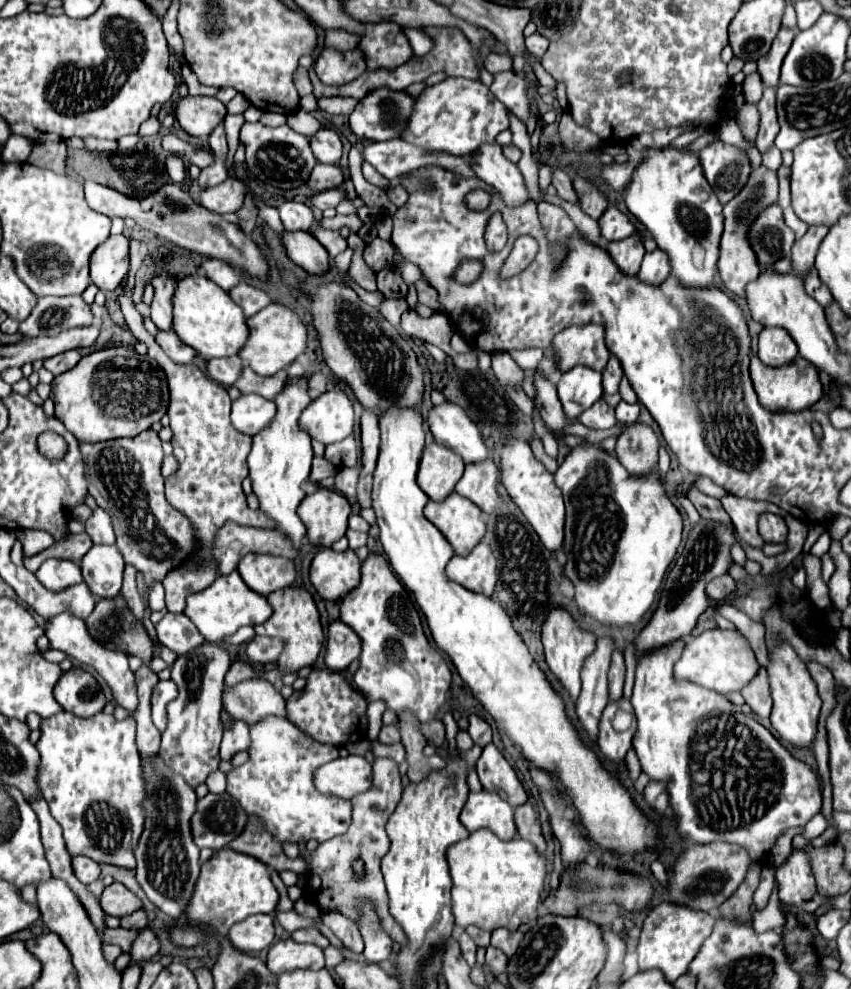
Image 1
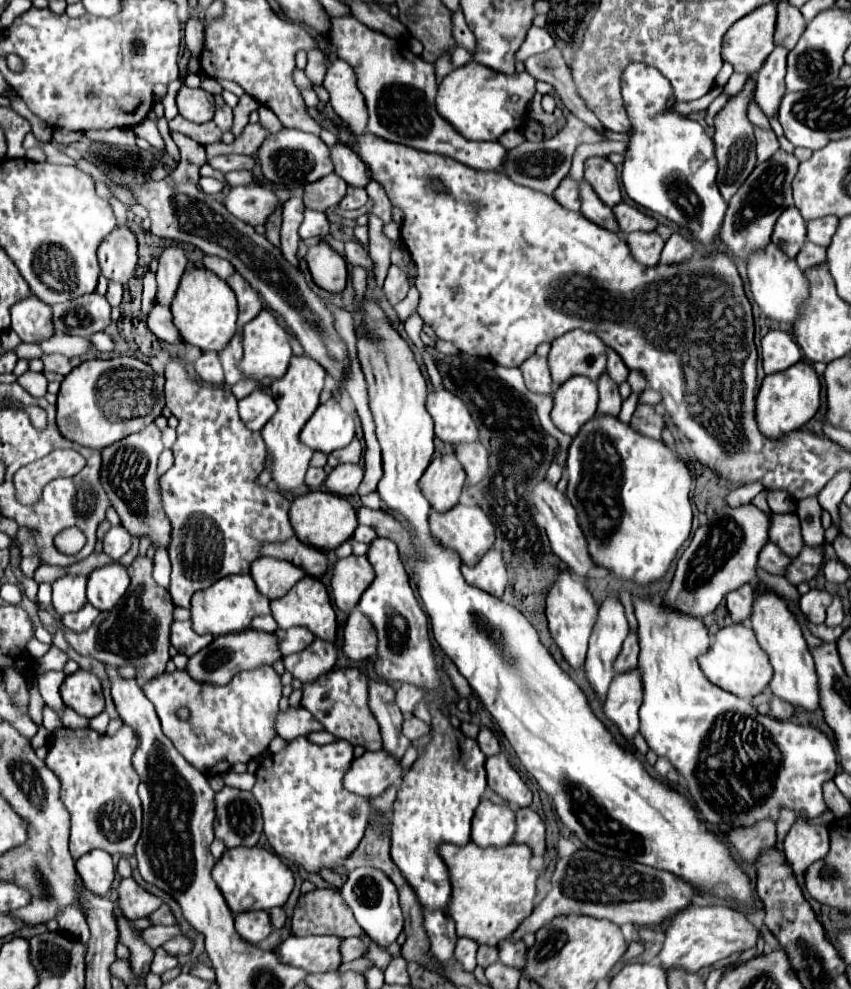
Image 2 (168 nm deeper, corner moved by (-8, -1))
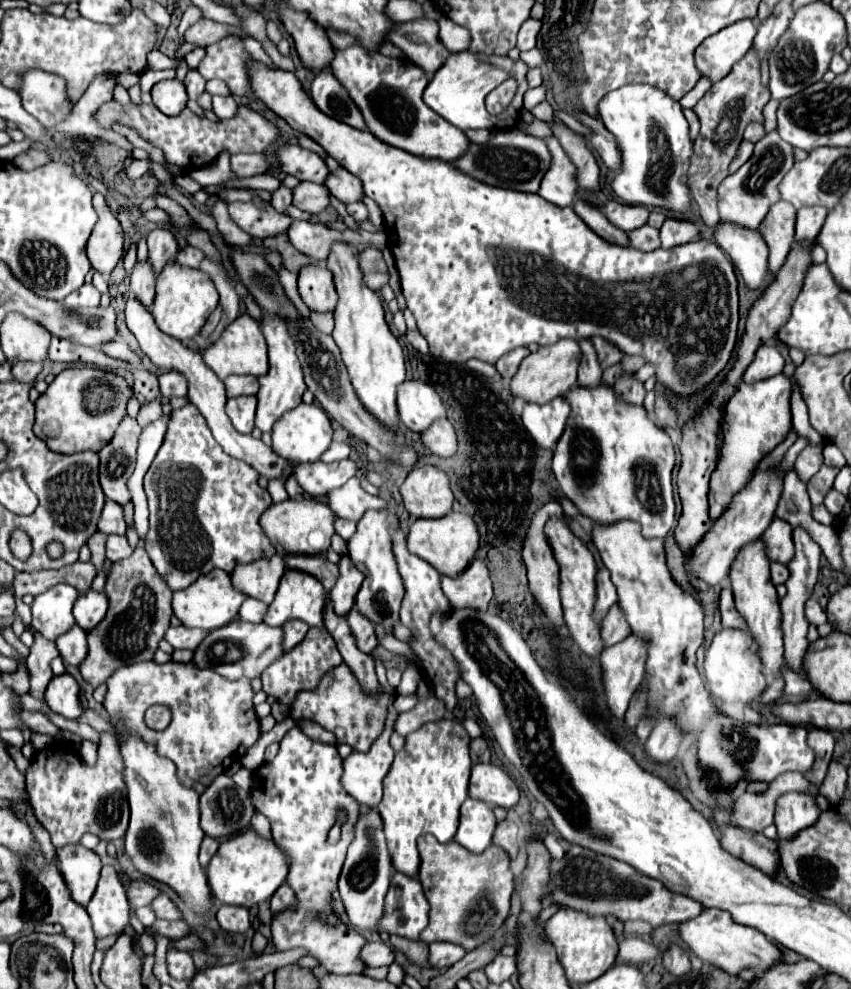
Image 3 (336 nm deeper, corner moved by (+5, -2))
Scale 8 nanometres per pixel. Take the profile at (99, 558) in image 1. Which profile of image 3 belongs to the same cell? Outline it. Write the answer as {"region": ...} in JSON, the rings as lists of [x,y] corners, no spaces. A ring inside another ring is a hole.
{"region":[[[88,589],[84,591],[76,603],[74,603],[74,617],[76,623],[84,629],[90,631],[92,627],[96,627],[96,623],[100,623],[100,619],[106,615],[108,609],[108,597],[104,591],[94,591]]]}

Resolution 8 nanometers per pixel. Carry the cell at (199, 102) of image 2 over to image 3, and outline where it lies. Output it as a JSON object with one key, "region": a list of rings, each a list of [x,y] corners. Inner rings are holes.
{"region":[[[160,81],[152,87],[154,105],[166,115],[180,115],[188,107],[188,93],[182,81]]]}

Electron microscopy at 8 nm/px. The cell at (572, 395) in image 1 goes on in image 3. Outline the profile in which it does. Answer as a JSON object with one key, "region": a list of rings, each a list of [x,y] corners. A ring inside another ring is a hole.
{"region":[[[556,397],[544,405],[526,403],[522,411],[522,423],[532,435],[532,439],[540,443],[540,447],[550,449],[560,439],[570,411],[572,407],[564,397]]]}

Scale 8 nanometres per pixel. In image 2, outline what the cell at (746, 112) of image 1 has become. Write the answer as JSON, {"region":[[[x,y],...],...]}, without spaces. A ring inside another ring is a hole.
{"region":[[[755,130],[755,138],[757,138],[757,160],[765,162],[767,158],[771,158],[777,148],[779,148],[779,140],[775,136],[773,130]]]}

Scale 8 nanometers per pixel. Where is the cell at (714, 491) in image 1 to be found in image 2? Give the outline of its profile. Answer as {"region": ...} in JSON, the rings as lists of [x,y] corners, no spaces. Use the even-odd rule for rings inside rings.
{"region":[[[781,490],[771,492],[769,494],[769,508],[777,514],[777,512],[795,512],[797,510],[797,502],[793,502],[793,498],[789,498],[789,494],[781,494]]]}

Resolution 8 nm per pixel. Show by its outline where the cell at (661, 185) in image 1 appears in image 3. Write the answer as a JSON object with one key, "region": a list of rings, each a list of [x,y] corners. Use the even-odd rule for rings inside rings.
{"region":[[[632,83],[624,85],[616,91],[610,91],[604,95],[600,101],[600,119],[604,121],[606,129],[616,137],[620,155],[622,155],[622,165],[616,171],[616,177],[612,181],[614,193],[628,205],[654,205],[662,207],[666,211],[674,213],[686,213],[692,209],[692,193],[688,187],[688,169],[690,161],[694,157],[694,141],[690,139],[688,133],[688,121],[682,115],[680,103],[676,103],[672,97],[664,95],[658,87],[646,85],[646,83]]]}

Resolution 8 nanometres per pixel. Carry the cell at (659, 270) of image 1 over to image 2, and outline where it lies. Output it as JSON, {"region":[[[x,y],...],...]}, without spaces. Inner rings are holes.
{"region":[[[671,234],[671,238],[667,240],[663,252],[661,252],[661,264],[673,264],[673,262],[685,262],[693,256],[695,252],[695,242],[683,238],[681,234]]]}

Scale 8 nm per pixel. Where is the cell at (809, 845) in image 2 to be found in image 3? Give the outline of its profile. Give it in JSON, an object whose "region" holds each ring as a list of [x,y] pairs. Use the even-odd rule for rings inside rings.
{"region":[[[784,793],[776,801],[774,825],[778,829],[778,841],[790,841],[800,831],[816,823],[820,811],[814,803],[814,795]]]}

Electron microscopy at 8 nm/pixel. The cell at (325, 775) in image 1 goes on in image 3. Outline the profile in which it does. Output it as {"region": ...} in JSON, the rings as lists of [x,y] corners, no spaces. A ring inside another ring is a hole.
{"region":[[[375,660],[375,671],[380,684],[393,695],[390,704],[388,705],[388,714],[385,721],[384,733],[374,741],[372,749],[368,753],[358,753],[358,751],[352,751],[346,759],[344,759],[344,773],[342,773],[342,787],[344,791],[348,791],[348,795],[352,795],[360,805],[364,807],[378,807],[378,803],[382,801],[382,781],[392,765],[392,759],[394,759],[394,751],[388,743],[392,733],[394,732],[394,725],[398,717],[398,712],[395,710],[393,702],[395,700],[394,689],[388,684],[386,677],[386,668],[384,664]]]}

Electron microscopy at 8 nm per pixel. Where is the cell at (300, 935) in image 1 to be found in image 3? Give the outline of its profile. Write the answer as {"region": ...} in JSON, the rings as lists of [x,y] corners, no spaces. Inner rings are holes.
{"region":[[[382,941],[380,943],[366,943],[360,951],[360,959],[368,967],[382,967],[382,965],[390,965],[394,961],[394,953]]]}

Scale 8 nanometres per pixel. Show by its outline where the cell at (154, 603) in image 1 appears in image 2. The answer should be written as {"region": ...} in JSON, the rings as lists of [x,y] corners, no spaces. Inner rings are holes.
{"region":[[[157,546],[155,548],[155,570],[153,570],[153,578],[157,580],[159,586],[169,588],[169,574],[171,574],[171,564],[169,564],[169,556],[167,556],[167,548]]]}

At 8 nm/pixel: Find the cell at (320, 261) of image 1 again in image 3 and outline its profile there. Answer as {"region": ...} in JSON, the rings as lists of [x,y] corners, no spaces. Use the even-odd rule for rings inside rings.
{"region":[[[310,263],[298,273],[298,289],[302,301],[312,311],[332,311],[336,307],[336,289],[332,271],[326,265]]]}

